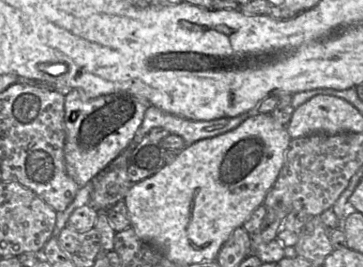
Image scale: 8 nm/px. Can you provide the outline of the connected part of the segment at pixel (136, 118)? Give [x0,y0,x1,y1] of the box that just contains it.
[64,89,151,188]

